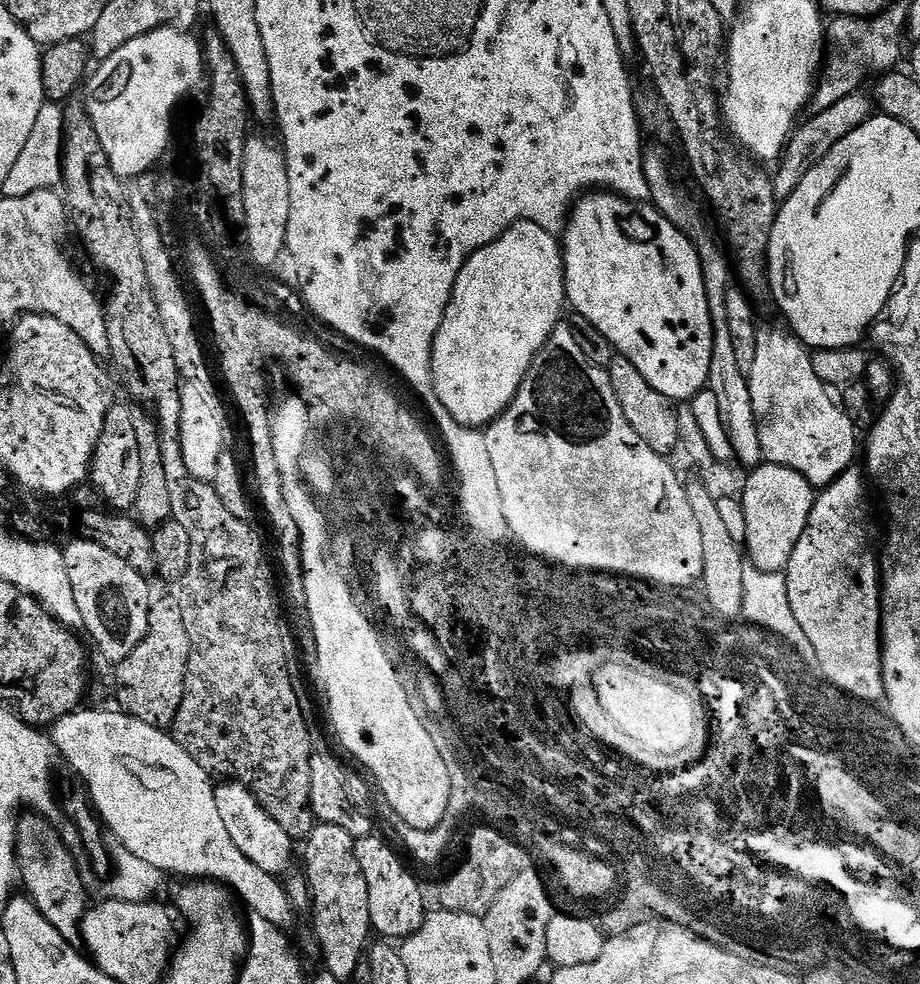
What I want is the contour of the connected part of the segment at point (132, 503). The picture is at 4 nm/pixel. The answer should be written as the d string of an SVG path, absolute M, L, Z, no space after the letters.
M120 402L113 403L106 414L102 438L98 440L96 453L92 459L90 484L105 500L109 509L120 514L128 514L135 509L138 498L138 482L142 478L142 454L138 454L138 438L134 436L133 409Z

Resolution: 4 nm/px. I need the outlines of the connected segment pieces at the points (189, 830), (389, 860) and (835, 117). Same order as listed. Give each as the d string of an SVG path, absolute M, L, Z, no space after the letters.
M77 710L71 712L69 716L63 716L55 724L51 725L50 735L52 737L52 745L56 747L59 759L64 760L80 775L82 783L88 787L86 793L87 799L90 801L91 807L94 809L95 815L102 821L103 827L108 828L116 835L116 840L120 843L119 847L125 852L134 854L134 858L142 858L142 862L146 862L150 866L154 866L159 872L176 876L188 876L184 878L203 878L208 882L219 882L221 885L227 886L241 901L252 907L251 911L257 916L266 918L266 922L277 926L285 926L292 920L292 911L294 905L288 896L288 889L275 876L271 876L263 870L260 870L254 862L250 862L242 851L238 850L228 831L226 831L225 823L222 822L221 815L218 814L217 803L215 801L215 787L207 772L202 770L202 766L198 766L198 762L194 762L194 758L190 758L190 754L186 754L186 750L182 750L182 746L174 737L163 728L155 728L154 726L146 726L146 722L142 722L138 718L129 716L127 712L113 710L113 712L84 712L85 710Z
M379 834L359 837L356 842L356 857L362 866L362 874L366 876L366 890L370 894L370 922L373 933L379 934L381 932L384 935L381 937L392 942L403 941L415 934L424 925L426 919L425 889L423 887L420 889L419 882L408 873L407 866L396 857L395 850Z
M863 91L853 92L852 95L842 98L842 102L836 102L834 106L830 106L830 110L815 113L811 117L813 120L806 124L801 123L795 129L786 153L779 161L780 170L775 172L772 181L777 201L783 202L790 194L794 194L802 178L806 178L806 174L810 174L810 170L814 170L814 166L818 166L818 162L822 162L822 158L826 158L826 154L830 154L830 150L834 150L834 146L838 146L838 142L846 138L846 134L858 130L858 126L865 124L874 115L873 97L871 100L864 95Z

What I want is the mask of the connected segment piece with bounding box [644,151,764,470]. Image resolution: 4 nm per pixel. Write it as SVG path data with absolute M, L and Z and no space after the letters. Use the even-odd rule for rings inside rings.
M649 151L645 155L644 173L650 186L650 200L656 211L661 212L671 224L675 224L684 233L688 240L695 245L695 252L700 256L701 272L704 275L706 298L710 306L712 333L714 334L708 388L718 398L722 422L728 429L729 440L732 443L733 457L736 460L740 459L748 467L748 470L755 469L764 460L764 451L760 441L760 426L756 418L754 402L750 398L748 378L743 377L741 371L738 370L737 355L734 354L733 339L726 312L727 292L734 284L733 269L730 267L729 259L726 256L724 258L715 242L704 233L704 224L700 221L695 206L684 197L683 190L672 181L672 172L668 169L668 164L664 161L662 153Z

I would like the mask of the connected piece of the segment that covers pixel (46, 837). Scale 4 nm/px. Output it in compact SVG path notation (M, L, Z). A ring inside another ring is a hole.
M24 814L16 821L16 863L18 880L23 891L34 907L40 911L42 918L62 934L69 942L81 939L82 925L86 903L84 904L84 888L80 876L76 873L76 864L60 841L60 836L47 824L40 814Z

